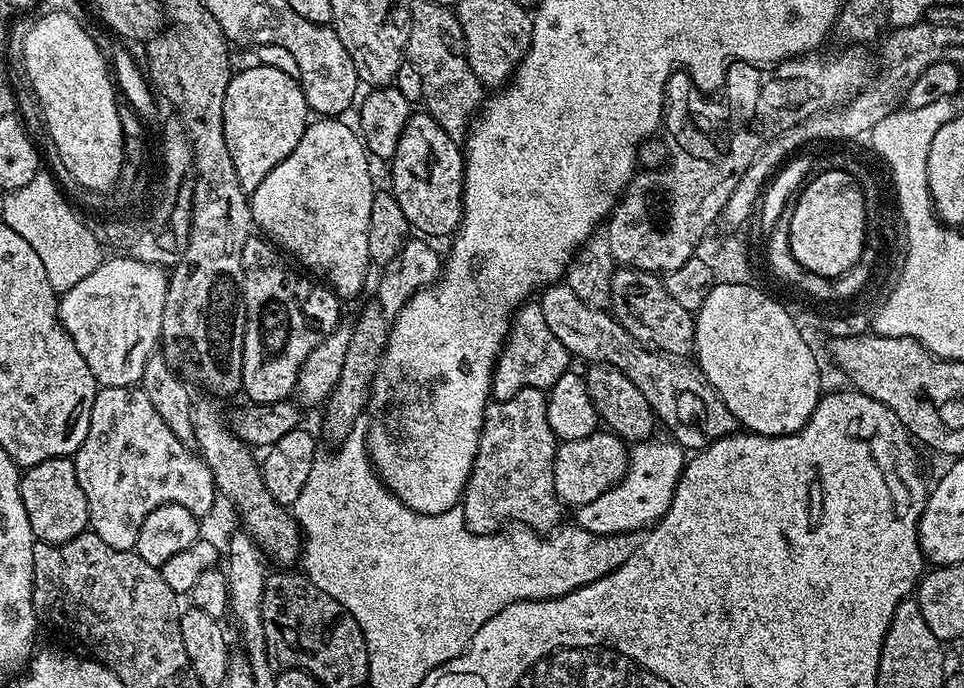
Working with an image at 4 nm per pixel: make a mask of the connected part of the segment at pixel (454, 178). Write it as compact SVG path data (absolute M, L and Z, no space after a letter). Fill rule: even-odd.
M426 110L413 111L406 126L402 130L402 138L398 138L398 150L394 150L390 161L392 167L392 185L390 191L393 198L402 206L402 214L406 214L409 225L416 228L417 233L425 237L451 237L460 226L462 215L462 193L464 190L464 153L461 145Z

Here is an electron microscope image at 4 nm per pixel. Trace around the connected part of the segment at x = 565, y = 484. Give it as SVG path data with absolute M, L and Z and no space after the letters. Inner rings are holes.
M597 430L586 438L565 440L557 447L554 462L554 486L556 494L565 505L579 506L594 502L603 492L609 492L621 480L628 469L630 448L614 432Z

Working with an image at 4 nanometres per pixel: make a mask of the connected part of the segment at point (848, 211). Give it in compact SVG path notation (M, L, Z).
M848 171L821 172L800 188L791 205L790 249L802 267L814 275L833 278L856 264L865 250L870 213L864 208L863 190Z

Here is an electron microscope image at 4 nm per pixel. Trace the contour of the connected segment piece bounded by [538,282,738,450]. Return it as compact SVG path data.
M566 282L547 285L539 293L538 303L547 324L550 325L551 332L558 337L558 342L562 342L562 346L566 346L566 350L573 357L581 356L582 359L588 360L587 362L603 362L614 366L622 374L626 374L626 378L630 378L630 382L634 382L634 386L638 386L638 390L642 390L642 398L646 398L646 402L650 402L657 421L663 427L664 424L668 427L667 435L675 440L681 448L685 450L706 448L715 440L733 435L737 431L738 421L726 406L726 402L722 402L722 398L712 388L712 383L704 377L704 373L700 371L699 367L693 366L691 363L688 365L687 359L673 358L645 348L616 321L616 317L612 315L611 311L583 304L577 298L575 290Z

